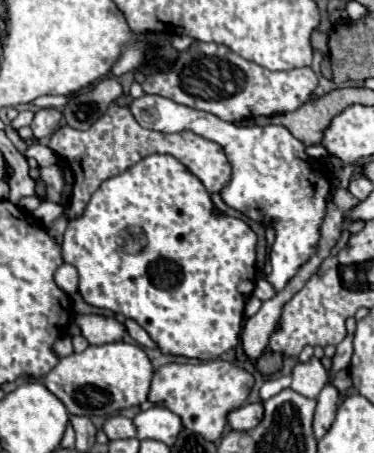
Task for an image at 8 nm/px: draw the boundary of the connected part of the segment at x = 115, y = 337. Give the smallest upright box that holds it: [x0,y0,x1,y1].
[77,314,125,344]

